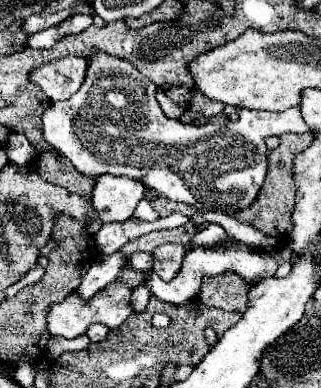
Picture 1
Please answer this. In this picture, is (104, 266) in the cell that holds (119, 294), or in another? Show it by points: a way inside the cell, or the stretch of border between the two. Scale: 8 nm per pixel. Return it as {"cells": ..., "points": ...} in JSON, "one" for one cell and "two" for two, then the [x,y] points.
{"cells":"two","points":[[75,293],[75,295],[79,296],[79,299],[85,302],[90,300],[92,296],[97,295],[98,292],[107,289],[111,283],[116,281]]}

